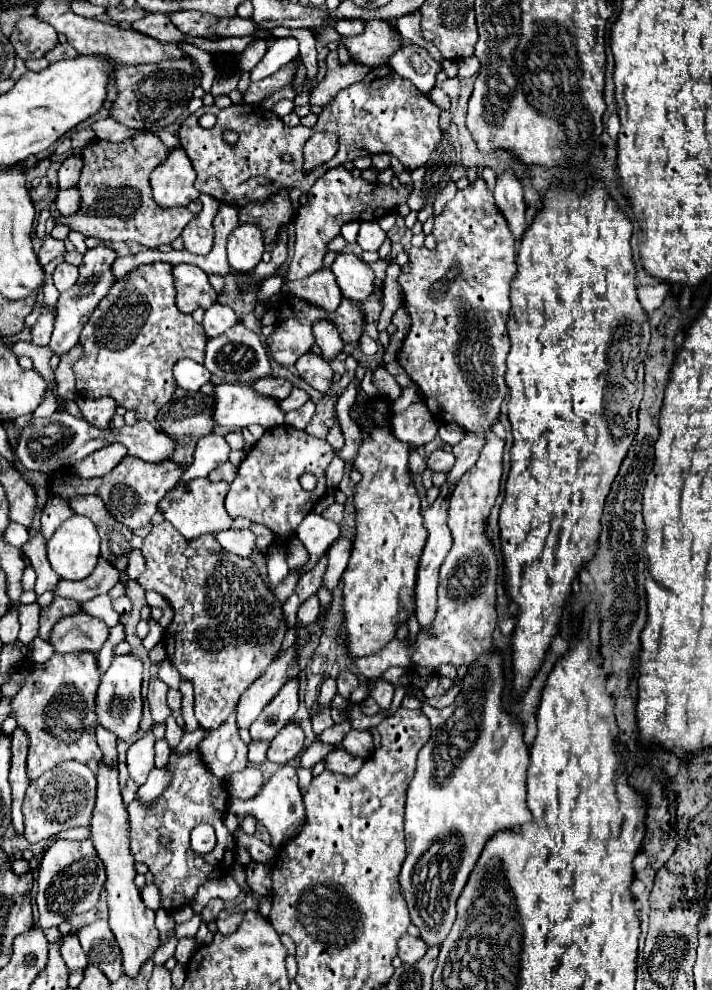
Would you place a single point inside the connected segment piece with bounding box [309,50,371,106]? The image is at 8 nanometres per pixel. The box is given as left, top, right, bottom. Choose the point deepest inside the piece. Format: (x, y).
(339, 76)

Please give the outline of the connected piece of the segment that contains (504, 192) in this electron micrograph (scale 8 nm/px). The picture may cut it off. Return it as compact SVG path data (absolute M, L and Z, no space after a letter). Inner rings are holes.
M505 170L497 178L497 186L493 190L493 196L495 196L497 208L501 208L505 220L507 220L511 234L519 242L523 238L525 228L527 228L525 202L523 202L523 188L511 170Z

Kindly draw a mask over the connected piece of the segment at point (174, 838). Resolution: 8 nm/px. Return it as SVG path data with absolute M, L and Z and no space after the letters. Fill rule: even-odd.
M189 752L185 756L171 756L169 760L169 768L173 772L173 782L171 786L163 792L163 796L149 808L141 806L139 800L133 800L127 808L129 812L129 842L131 842L131 854L137 862L145 862L149 866L149 870L153 872L155 876L155 886L159 888L161 892L161 906L167 910L167 912L175 912L173 908L181 908L185 904L191 904L191 900L195 898L197 894L197 888L209 880L209 878L217 878L217 876L225 876L231 872L231 866L235 864L235 836L225 828L223 824L223 816L227 812L227 798L229 798L229 792L227 792L227 784L223 780L219 780L217 776L209 774L209 770L205 766L201 766L201 758L197 752ZM201 822L207 822L215 828L217 832L217 846L205 854L205 856L199 856L191 850L189 846L189 834L191 830L201 824Z

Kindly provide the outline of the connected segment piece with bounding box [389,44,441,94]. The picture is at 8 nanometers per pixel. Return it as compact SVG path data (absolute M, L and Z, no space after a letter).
M407 44L397 54L393 54L389 66L399 76L411 80L423 94L427 94L435 86L435 76L441 68L423 48L415 44Z

